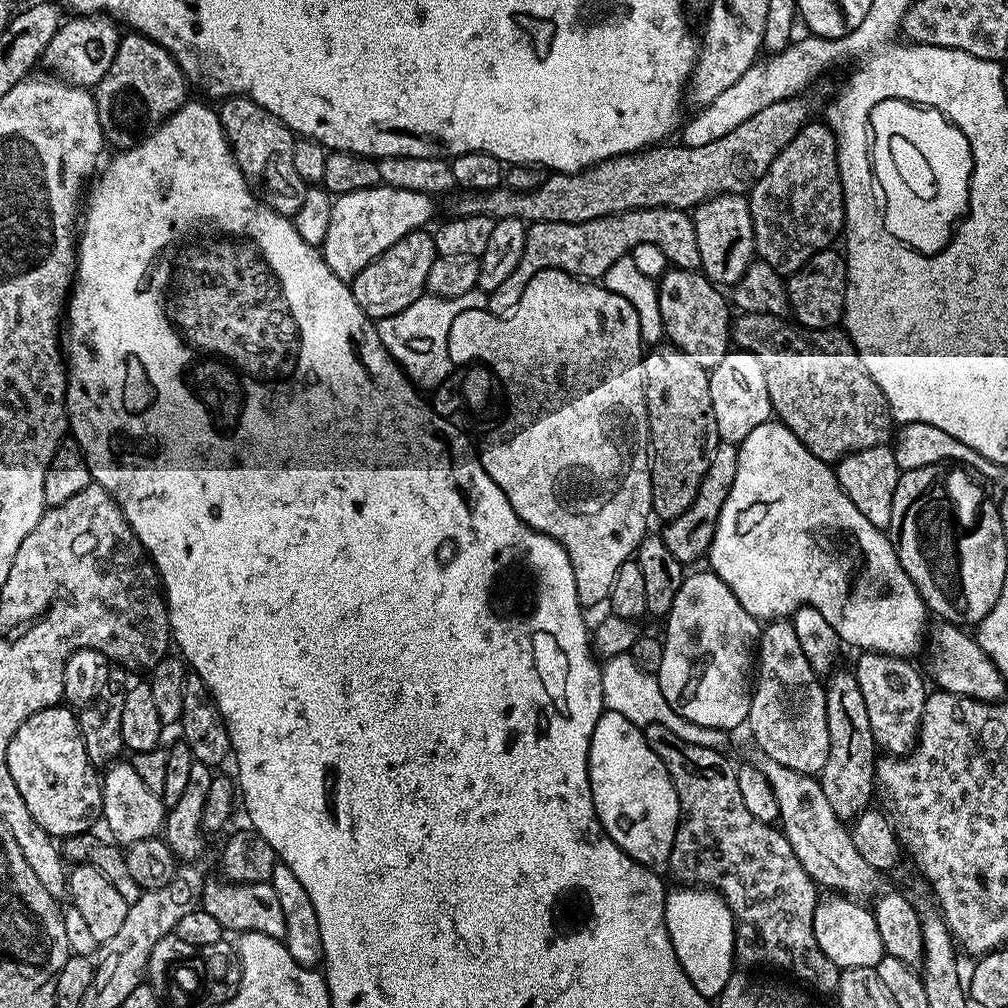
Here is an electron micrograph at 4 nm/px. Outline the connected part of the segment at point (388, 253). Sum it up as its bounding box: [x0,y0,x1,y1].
[350,230,436,321]

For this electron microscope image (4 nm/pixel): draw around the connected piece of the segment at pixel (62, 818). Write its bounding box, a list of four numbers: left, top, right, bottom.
[7,707,104,838]

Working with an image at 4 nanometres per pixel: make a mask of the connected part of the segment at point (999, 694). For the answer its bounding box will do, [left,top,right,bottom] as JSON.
[931,622,1006,704]

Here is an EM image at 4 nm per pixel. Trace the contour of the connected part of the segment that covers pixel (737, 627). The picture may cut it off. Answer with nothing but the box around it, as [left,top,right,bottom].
[658,570,762,730]

